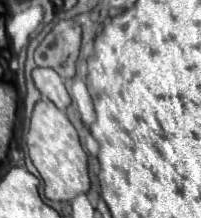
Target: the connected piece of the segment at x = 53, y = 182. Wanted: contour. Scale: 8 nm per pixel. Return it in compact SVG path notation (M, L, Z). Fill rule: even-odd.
M40 100L34 106L26 144L28 144L30 158L44 180L44 196L48 200L70 202L78 194L84 194L90 190L88 156L84 152L84 148L80 146L76 128L72 126L72 122L68 120L68 116L62 110L58 110L54 104L50 104L50 100Z

